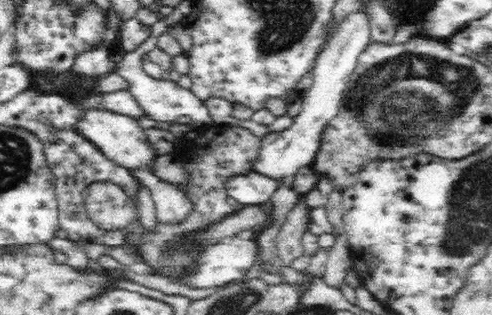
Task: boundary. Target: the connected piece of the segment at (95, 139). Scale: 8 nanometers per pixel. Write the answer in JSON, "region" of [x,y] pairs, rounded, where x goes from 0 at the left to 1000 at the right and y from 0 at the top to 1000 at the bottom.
{"region":[[[215,349],[167,352],[152,384],[150,416],[201,473],[213,502],[230,508],[258,540],[295,533],[307,543],[303,521],[311,514],[311,502],[319,502],[311,467],[295,441],[293,410],[283,403],[278,378],[268,368]]]}

